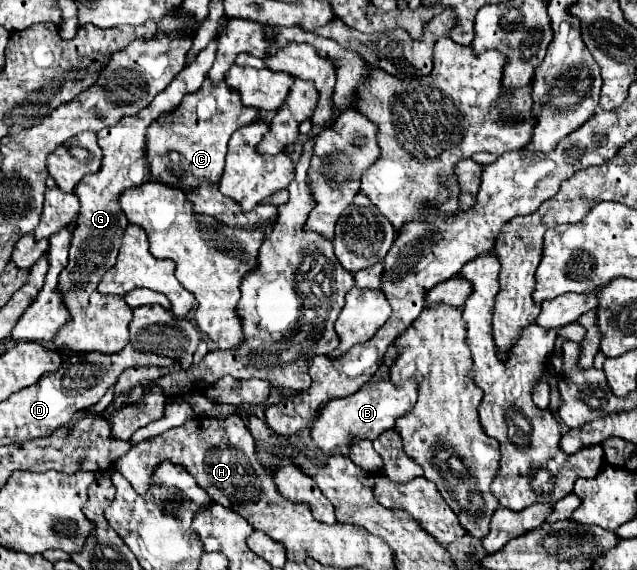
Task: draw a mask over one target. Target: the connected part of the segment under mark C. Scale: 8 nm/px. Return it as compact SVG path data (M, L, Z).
M206 78L202 88L188 94L174 114L166 114L166 118L158 118L158 122L150 126L146 148L150 154L150 166L154 166L154 180L168 186L180 182L186 190L192 190L192 186L202 180L218 182L218 178L222 178L230 136L258 118L258 110L242 106L238 94L234 94L224 82L214 86Z

